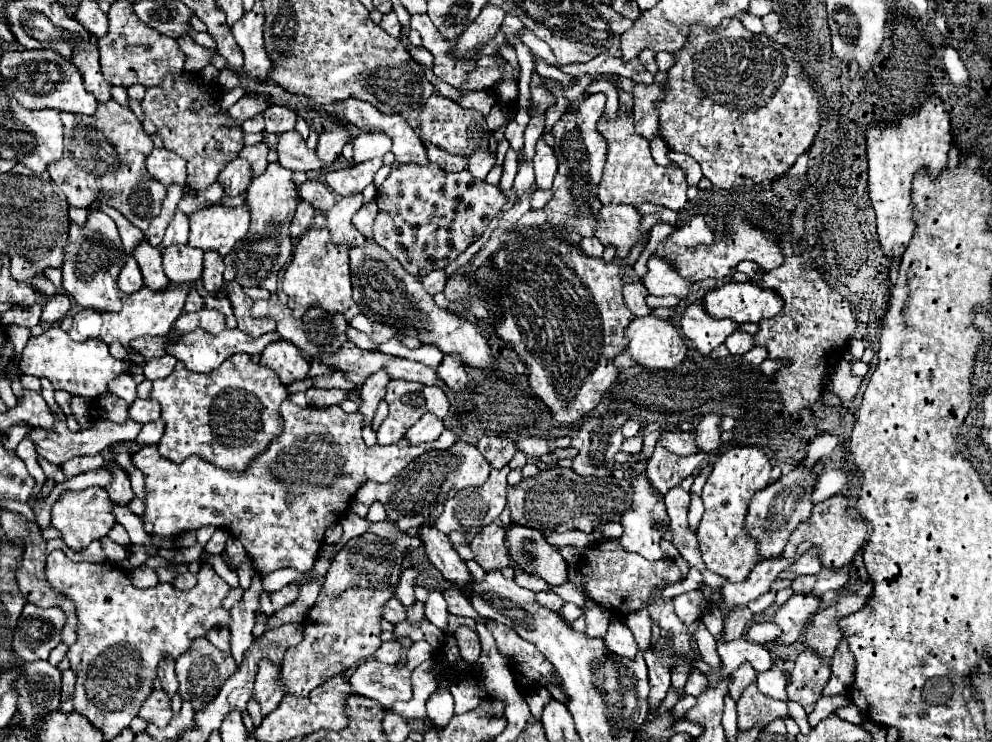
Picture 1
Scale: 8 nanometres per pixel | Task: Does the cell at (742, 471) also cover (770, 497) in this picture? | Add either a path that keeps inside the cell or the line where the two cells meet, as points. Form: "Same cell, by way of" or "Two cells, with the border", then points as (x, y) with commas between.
Two cells, with the border (761, 560), (756, 542), (744, 531), (743, 526), (753, 496), (758, 491), (771, 485), (771, 483)

